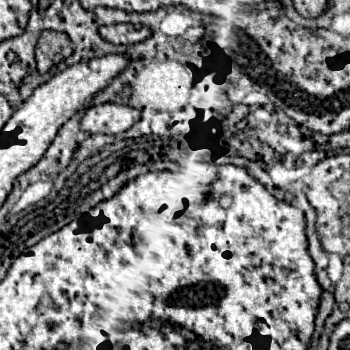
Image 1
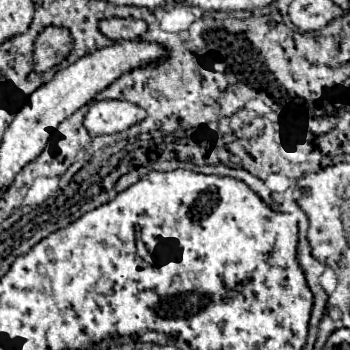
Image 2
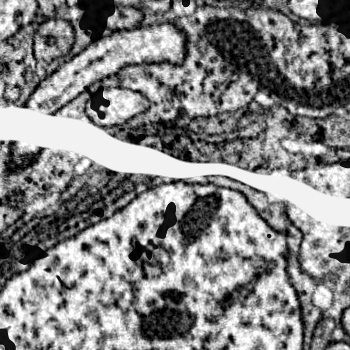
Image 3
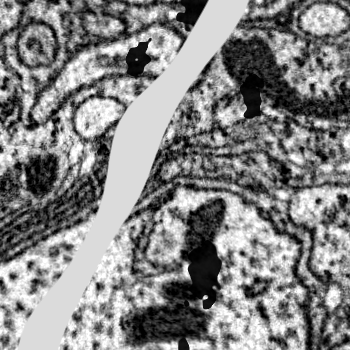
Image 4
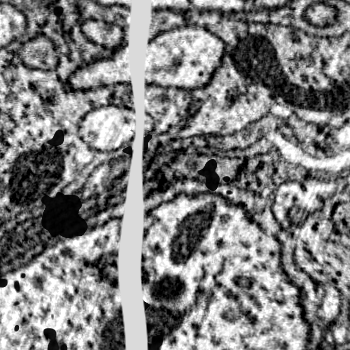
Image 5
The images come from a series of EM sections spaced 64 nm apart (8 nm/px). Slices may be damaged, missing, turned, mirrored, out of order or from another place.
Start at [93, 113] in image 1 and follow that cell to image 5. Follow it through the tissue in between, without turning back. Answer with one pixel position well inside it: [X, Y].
[109, 129]

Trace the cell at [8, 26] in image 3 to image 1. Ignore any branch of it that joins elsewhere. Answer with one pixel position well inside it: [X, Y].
[7, 7]

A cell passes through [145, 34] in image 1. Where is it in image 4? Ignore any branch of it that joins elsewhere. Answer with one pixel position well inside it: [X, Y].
[107, 28]

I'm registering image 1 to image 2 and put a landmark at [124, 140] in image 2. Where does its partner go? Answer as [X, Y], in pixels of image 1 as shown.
[122, 145]

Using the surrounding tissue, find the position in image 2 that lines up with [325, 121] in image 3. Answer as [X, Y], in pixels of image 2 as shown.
[323, 130]

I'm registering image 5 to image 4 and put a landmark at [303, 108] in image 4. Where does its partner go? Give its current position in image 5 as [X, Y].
[303, 103]

